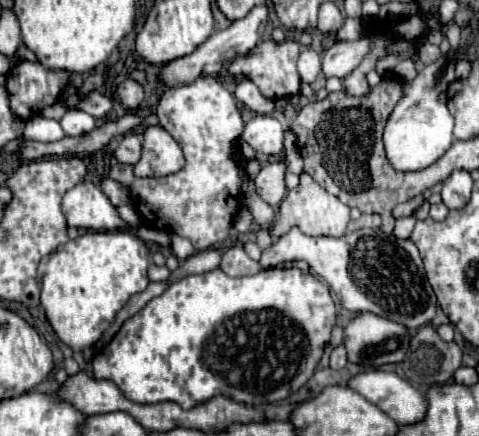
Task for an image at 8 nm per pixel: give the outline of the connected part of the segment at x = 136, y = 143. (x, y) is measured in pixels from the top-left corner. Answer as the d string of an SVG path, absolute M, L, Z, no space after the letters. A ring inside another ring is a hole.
M128 133L124 135L122 143L118 145L118 149L114 151L114 157L120 161L120 163L128 163L128 165L134 165L142 155L142 141L138 135L134 133Z

